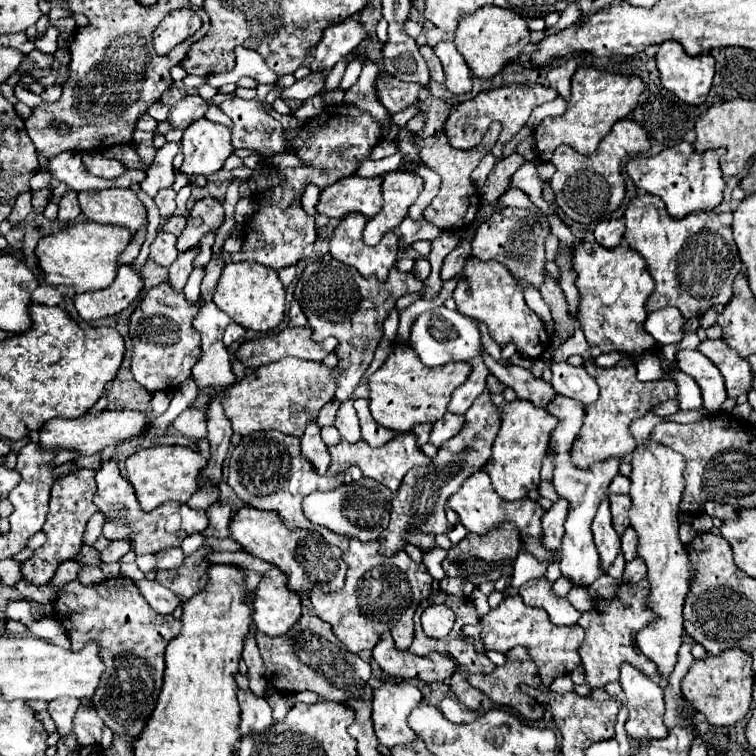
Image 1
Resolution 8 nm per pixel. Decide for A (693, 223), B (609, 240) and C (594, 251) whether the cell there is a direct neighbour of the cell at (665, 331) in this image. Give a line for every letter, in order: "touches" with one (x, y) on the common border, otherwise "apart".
A: touches (672, 307)
B: apart
C: touches (647, 331)

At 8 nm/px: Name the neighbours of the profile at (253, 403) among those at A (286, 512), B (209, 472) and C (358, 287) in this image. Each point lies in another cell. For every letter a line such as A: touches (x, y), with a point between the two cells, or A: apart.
A: touches (272, 429)
B: touches (225, 414)
C: touches (336, 386)

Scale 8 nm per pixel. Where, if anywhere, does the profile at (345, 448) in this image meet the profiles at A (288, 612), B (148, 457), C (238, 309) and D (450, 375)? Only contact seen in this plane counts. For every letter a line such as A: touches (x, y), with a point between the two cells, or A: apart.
A: apart
B: apart
C: apart
D: touches (403, 432)

